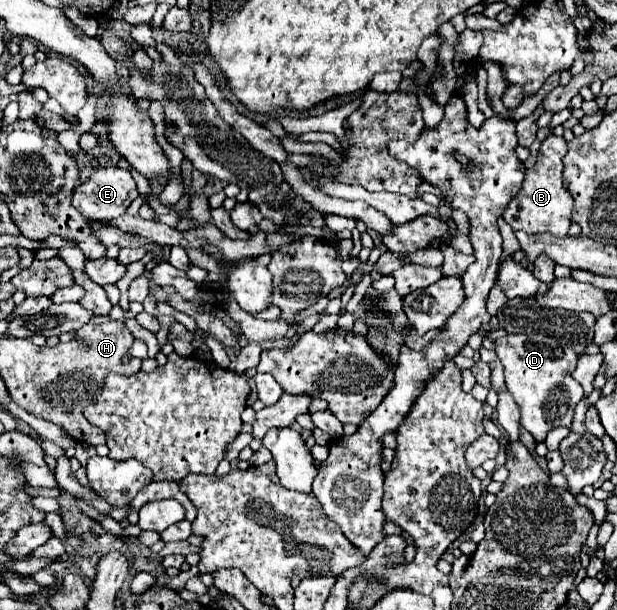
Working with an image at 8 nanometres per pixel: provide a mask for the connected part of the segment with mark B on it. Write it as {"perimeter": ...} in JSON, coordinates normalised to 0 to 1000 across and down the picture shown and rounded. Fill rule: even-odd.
{"perimeter":[[[890,221],[874,244],[870,264],[864,274],[851,277],[851,293],[844,313],[825,330],[815,359],[838,379],[851,382],[896,382],[903,389],[916,389],[925,369],[925,346],[929,346],[929,323],[912,300],[912,254],[919,251],[919,234],[912,225]]]}

